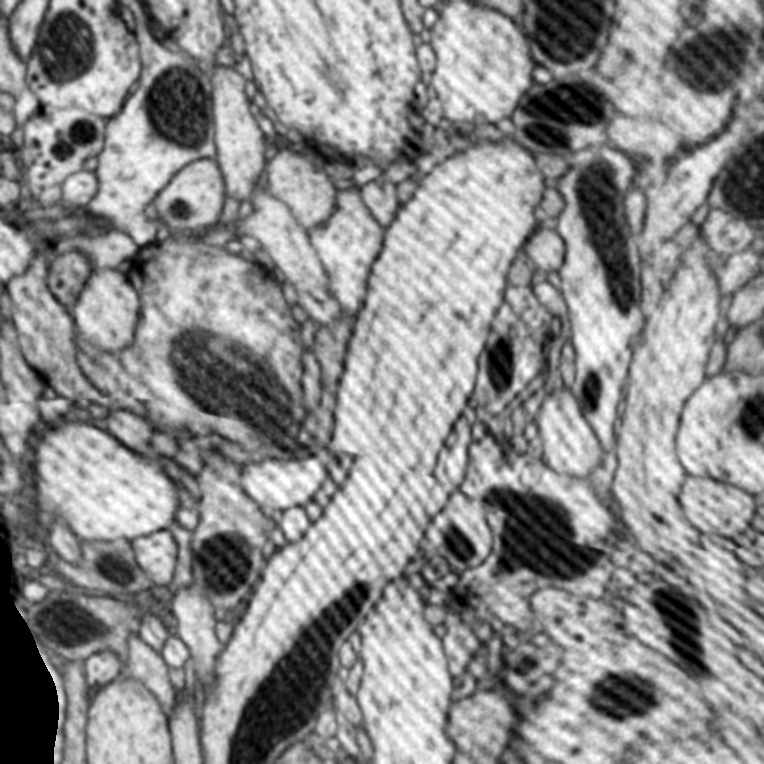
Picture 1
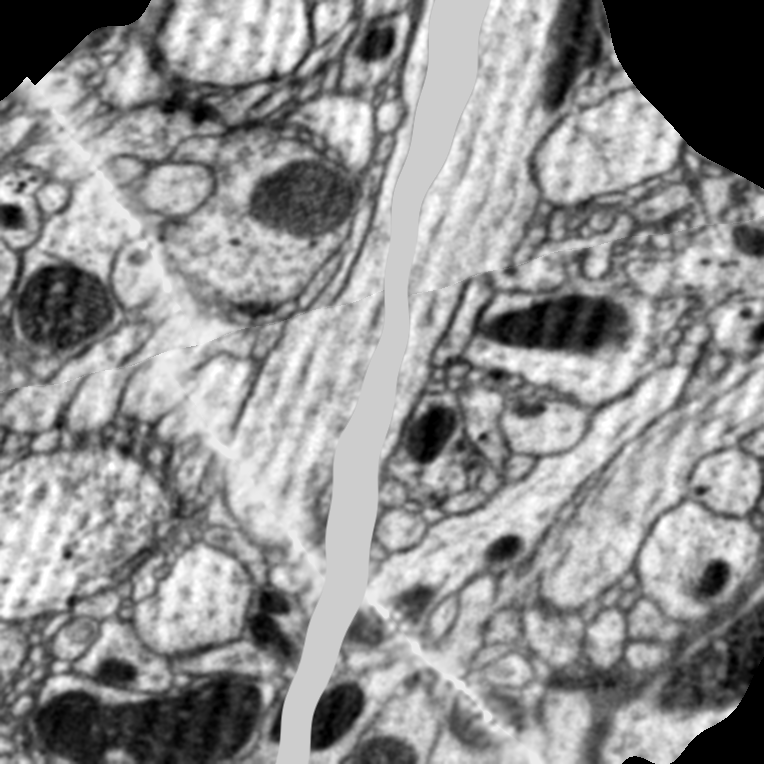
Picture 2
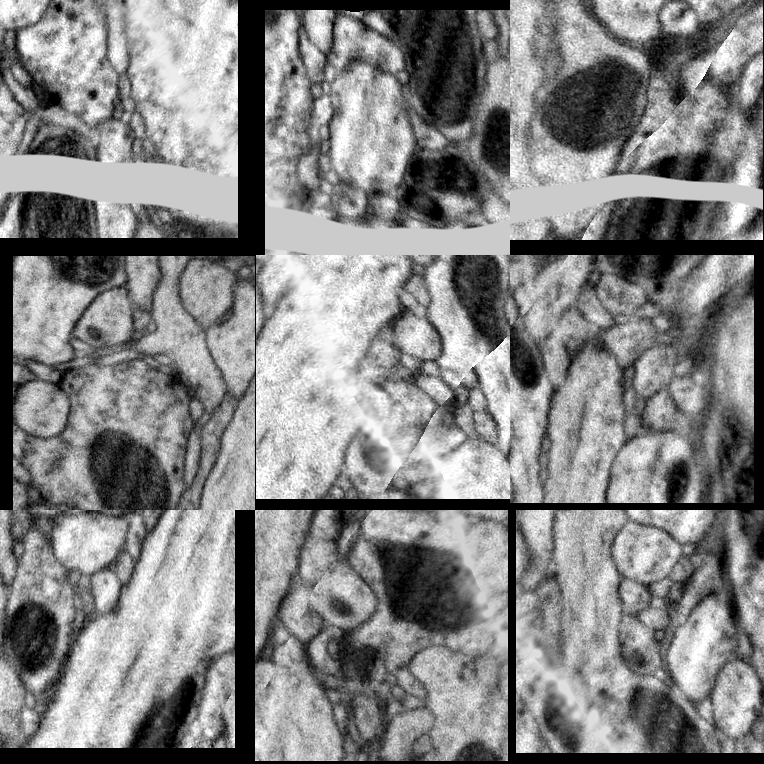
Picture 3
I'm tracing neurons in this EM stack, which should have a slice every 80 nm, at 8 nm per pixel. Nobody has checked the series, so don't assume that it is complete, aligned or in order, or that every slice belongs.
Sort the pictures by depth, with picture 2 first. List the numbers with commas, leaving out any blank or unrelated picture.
2, 3, 1

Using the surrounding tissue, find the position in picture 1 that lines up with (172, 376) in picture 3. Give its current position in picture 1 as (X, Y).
(265, 267)

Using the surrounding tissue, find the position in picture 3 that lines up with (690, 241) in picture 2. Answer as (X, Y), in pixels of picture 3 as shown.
(430, 723)

